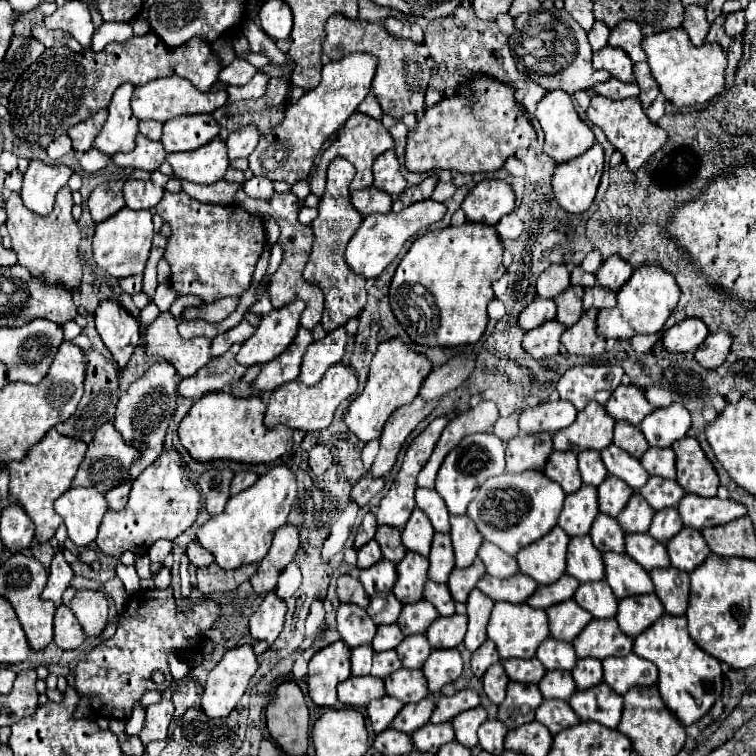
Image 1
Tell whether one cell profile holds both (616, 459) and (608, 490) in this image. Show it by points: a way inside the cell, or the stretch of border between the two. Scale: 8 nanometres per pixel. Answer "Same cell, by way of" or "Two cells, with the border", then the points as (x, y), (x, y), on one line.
Two cells, with the border (608, 475), (614, 475), (615, 477), (622, 479), (623, 481), (625, 481), (627, 485), (629, 485), (631, 489), (634, 489), (636, 492)

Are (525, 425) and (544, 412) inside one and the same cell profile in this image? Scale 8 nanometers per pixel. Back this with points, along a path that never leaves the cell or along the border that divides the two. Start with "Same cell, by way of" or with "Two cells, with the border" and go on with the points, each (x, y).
Same cell, by way of (534, 417)

